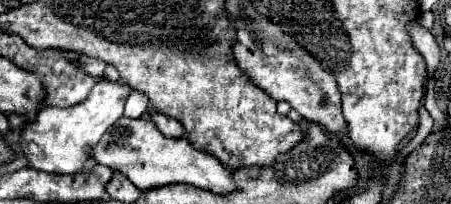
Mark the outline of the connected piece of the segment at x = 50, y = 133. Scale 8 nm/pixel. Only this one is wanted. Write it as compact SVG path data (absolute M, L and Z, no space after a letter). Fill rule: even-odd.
M102 80L94 86L94 92L82 102L72 108L54 108L44 106L40 108L38 116L32 122L22 124L18 146L34 170L54 172L54 174L78 174L84 172L86 162L90 160L92 148L100 142L102 134L116 124L118 118L124 114L124 102L130 92L130 86L124 82Z

